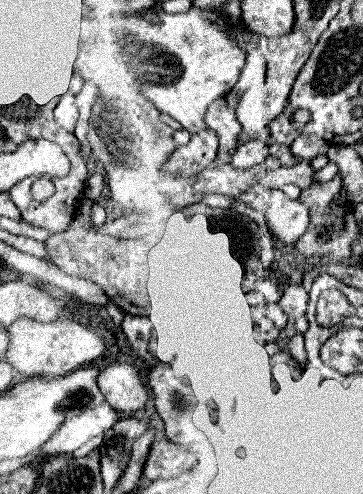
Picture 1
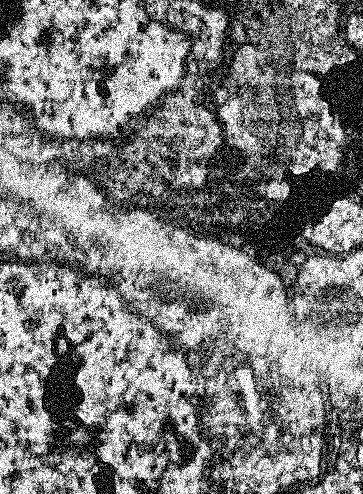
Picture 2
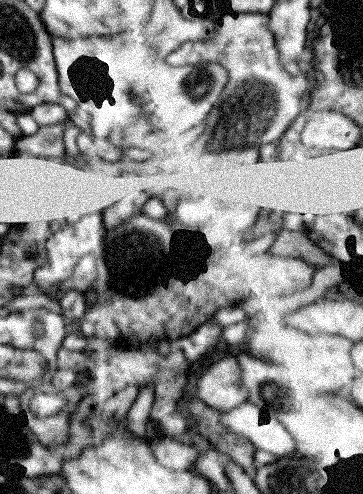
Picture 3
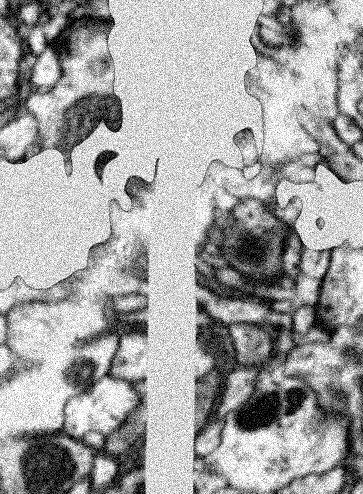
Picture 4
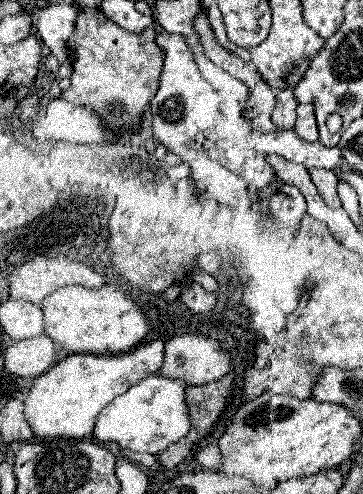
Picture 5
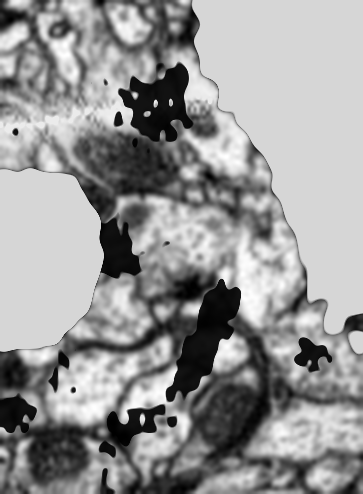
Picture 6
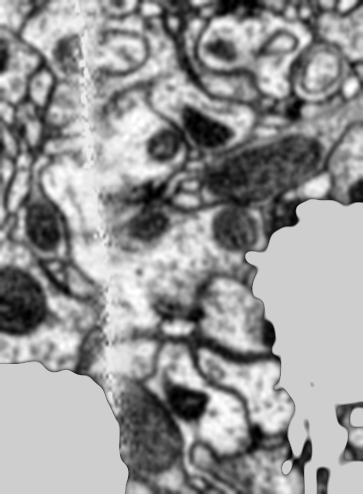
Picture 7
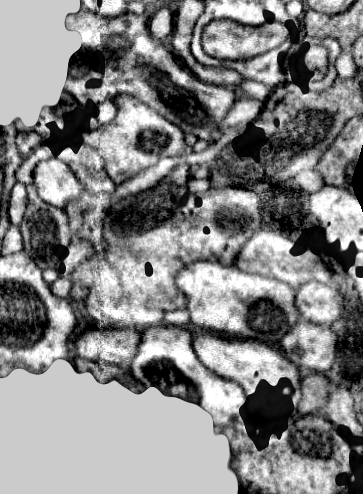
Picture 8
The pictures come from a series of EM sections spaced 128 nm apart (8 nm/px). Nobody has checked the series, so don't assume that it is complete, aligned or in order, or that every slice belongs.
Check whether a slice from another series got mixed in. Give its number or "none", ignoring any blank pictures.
2

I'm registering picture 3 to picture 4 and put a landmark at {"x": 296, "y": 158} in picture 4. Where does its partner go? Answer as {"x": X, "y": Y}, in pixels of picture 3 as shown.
{"x": 96, "y": 145}

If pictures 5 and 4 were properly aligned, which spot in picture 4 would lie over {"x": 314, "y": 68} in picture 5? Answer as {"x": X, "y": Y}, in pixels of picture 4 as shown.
{"x": 356, "y": 63}

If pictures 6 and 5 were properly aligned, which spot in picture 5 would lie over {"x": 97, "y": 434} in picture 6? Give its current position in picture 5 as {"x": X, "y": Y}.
{"x": 97, "y": 437}

